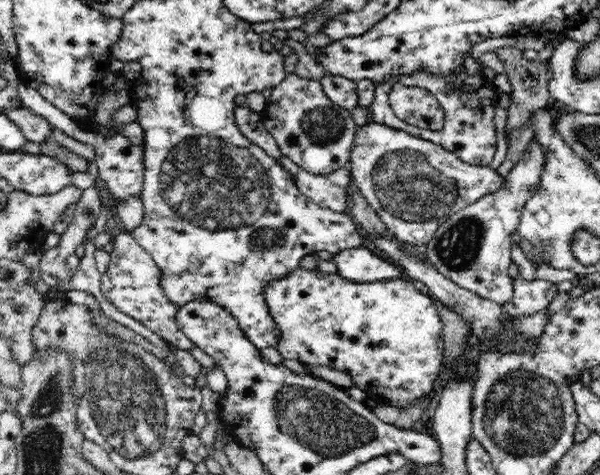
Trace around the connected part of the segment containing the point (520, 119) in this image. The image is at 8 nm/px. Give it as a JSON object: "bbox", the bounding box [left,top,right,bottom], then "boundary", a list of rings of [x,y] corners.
{"bbox":[494,46,551,139],"boundary":[[[516,46],[496,48],[494,52],[502,60],[505,67],[504,73],[511,83],[511,104],[507,110],[508,121],[506,125],[508,139],[513,130],[525,127],[531,119],[531,115],[537,110],[545,108],[548,99],[550,99],[547,81],[551,78],[551,75],[549,75],[546,61],[537,62],[536,59],[526,59],[523,56],[523,51]]]}

